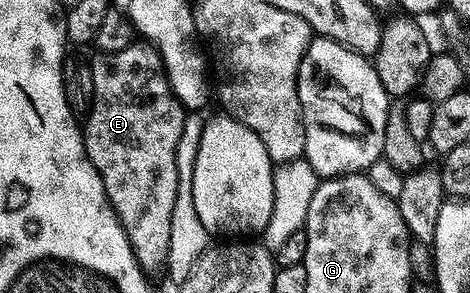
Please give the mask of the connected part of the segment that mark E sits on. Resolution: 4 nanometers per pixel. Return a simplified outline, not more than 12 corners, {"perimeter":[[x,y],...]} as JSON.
{"perimeter":[[155,45],[90,61],[86,155],[145,274],[186,110]]}

